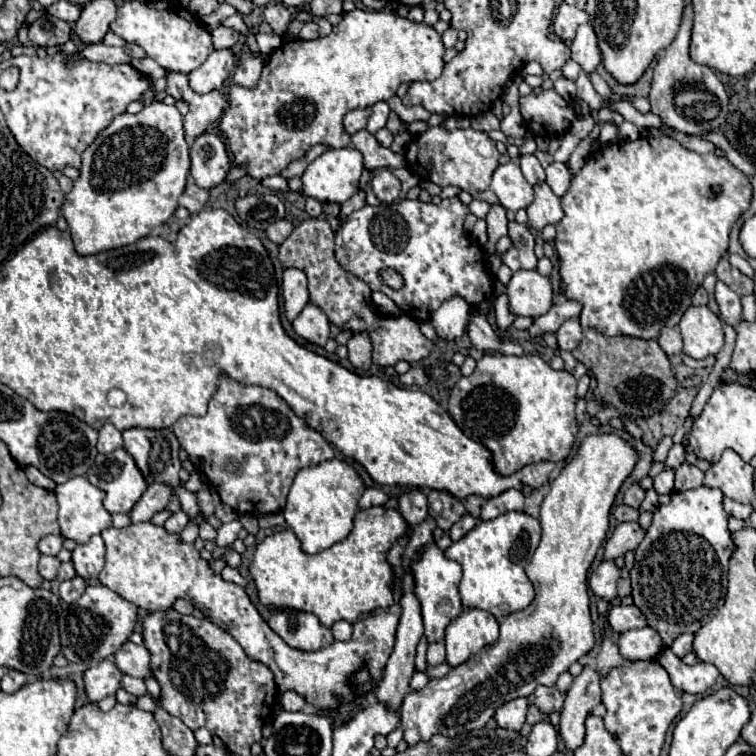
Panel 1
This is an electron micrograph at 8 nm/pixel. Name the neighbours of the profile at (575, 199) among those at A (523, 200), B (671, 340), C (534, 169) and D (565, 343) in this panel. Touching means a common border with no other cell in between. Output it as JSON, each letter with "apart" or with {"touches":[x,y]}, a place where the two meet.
{"A":"apart","B":{"touches":[664,328]},"C":"apart","D":{"touches":[580,324]}}

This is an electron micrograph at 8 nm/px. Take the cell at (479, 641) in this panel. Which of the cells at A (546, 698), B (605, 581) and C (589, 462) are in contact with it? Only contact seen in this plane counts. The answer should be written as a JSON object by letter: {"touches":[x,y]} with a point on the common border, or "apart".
{"A":"apart","B":"apart","C":{"touches":[480,648]}}

